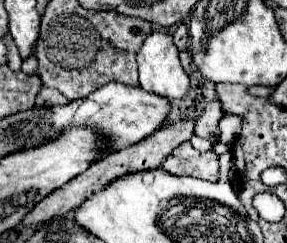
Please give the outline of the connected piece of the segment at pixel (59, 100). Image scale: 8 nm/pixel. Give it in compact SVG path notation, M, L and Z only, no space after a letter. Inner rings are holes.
M41 90L35 102L37 106L55 106L55 104L67 104L69 100L57 90Z

